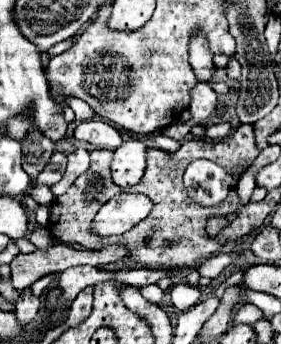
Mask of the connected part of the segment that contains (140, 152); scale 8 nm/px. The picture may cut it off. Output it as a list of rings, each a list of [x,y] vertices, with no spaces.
[[[128,139],[124,141],[112,157],[112,181],[118,187],[136,185],[146,169],[146,141],[144,139]]]

